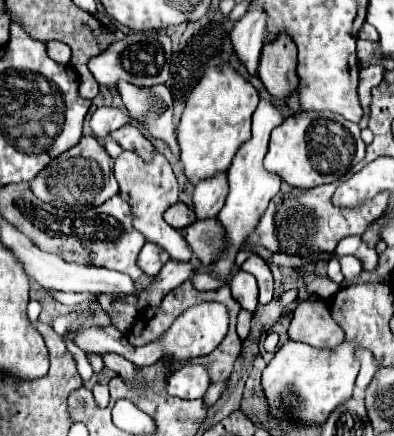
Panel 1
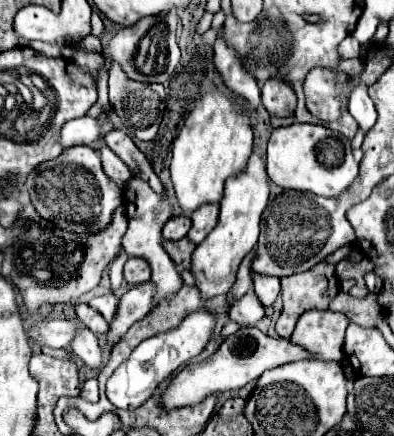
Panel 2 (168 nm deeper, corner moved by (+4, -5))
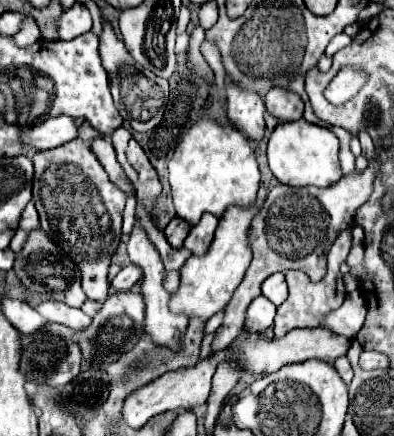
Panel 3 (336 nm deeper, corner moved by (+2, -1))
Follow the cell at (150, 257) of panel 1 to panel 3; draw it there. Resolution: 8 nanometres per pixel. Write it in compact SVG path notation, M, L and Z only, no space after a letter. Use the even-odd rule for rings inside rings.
M129 264L125 266L113 280L111 280L111 286L119 292L119 290L131 290L135 282L139 282L143 278L143 272L139 266L135 264Z

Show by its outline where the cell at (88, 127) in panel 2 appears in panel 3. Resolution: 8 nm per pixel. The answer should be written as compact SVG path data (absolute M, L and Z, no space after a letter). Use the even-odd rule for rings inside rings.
M57 116L33 126L33 130L25 132L21 140L25 140L27 144L33 144L39 150L51 150L67 144L77 136L79 136L79 128L75 120L71 116Z

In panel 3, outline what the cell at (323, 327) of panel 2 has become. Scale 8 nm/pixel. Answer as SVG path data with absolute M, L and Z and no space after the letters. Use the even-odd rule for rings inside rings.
M355 290L355 292L347 294L341 308L337 308L337 310L323 316L321 328L331 330L339 336L345 336L345 338L353 340L357 336L357 332L361 330L363 322L365 322L365 314L367 314L365 300L363 300L361 292Z

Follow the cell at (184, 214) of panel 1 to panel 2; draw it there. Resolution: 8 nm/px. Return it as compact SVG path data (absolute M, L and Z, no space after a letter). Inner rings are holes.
M177 216L177 218L171 218L165 226L163 226L163 238L165 240L181 240L187 236L191 228L191 220L187 216Z

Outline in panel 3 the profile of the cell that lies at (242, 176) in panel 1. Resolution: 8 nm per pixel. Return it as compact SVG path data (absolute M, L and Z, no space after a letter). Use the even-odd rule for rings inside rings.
M229 206L219 220L219 226L215 230L215 238L209 246L209 250L203 256L191 256L187 264L181 268L181 286L171 296L171 308L173 312L183 312L187 316L199 316L203 320L209 320L215 312L225 308L243 280L243 274L251 262L251 244L249 244L249 230L251 222L257 214L257 206Z

